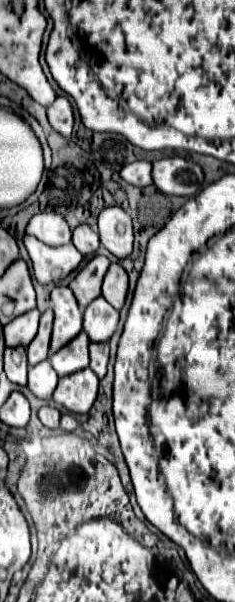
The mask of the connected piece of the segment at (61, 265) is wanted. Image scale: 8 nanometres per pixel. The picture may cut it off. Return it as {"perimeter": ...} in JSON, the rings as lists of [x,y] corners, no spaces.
{"perimeter":[[[32,235],[24,237],[24,245],[32,259],[34,275],[40,283],[58,283],[82,263],[82,253],[72,245],[50,247]]]}

